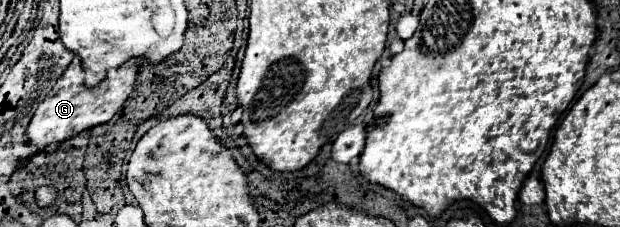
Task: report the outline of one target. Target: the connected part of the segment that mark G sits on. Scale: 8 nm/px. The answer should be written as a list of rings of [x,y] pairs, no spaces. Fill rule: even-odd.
[[[74,56],[74,60],[70,62],[70,68],[66,68],[62,78],[56,80],[54,88],[42,100],[36,114],[32,116],[26,130],[26,140],[38,146],[38,150],[44,150],[46,146],[72,138],[82,130],[108,122],[122,108],[124,100],[130,96],[136,74],[138,74],[138,66],[140,66],[138,58],[130,58],[126,66],[120,66],[118,70],[108,70],[106,78],[98,86],[88,88],[84,86],[84,80],[82,80],[82,62],[78,62],[78,56]]]

